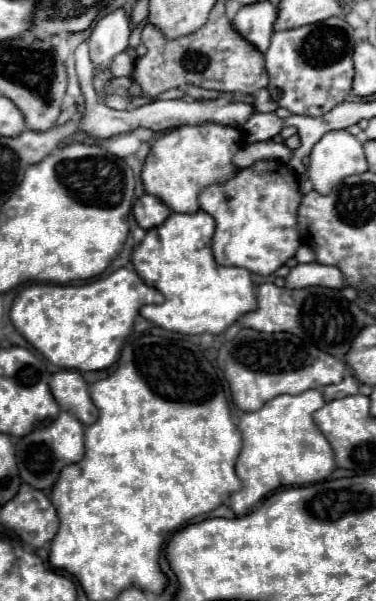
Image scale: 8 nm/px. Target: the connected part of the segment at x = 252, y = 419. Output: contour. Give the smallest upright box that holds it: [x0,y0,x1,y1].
[231,389,333,515]

